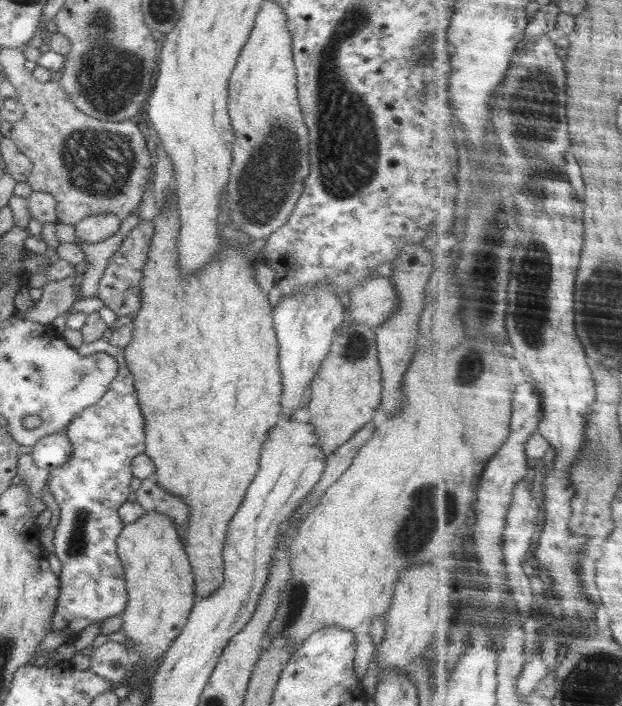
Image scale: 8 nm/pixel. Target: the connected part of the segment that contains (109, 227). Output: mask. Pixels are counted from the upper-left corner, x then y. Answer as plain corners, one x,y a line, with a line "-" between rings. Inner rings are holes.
110,213
88,215
74,225
78,242
88,242
88,244
100,244
116,233
120,227
121,220

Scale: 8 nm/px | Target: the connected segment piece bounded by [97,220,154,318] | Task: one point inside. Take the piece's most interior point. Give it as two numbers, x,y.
119,290

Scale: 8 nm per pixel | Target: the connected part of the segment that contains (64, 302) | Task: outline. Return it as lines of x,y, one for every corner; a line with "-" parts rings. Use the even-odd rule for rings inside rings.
69,277
58,282
48,282
42,286
41,298
26,312
17,312
16,316
34,323
51,325
58,316
70,311
78,300
78,289
74,279

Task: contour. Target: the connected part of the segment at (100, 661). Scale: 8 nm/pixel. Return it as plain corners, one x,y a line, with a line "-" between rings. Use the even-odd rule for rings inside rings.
106,641
94,649
89,657
89,669
98,673
98,676
104,676
106,680
110,680
114,684
122,682
128,676
128,672
134,669
134,654
124,645
114,641

